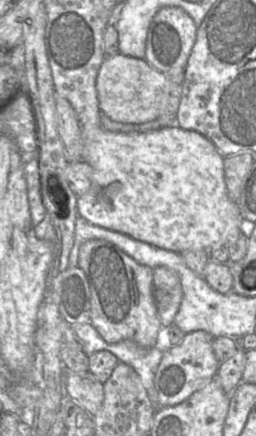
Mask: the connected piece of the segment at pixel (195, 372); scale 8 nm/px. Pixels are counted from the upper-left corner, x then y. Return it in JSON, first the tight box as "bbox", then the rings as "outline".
{"bbox":[154,330,220,407],"outline":[[[204,330],[193,331],[185,334],[180,344],[163,353],[154,377],[159,407],[175,406],[184,402],[215,377],[220,362],[212,348],[213,339]]]}

